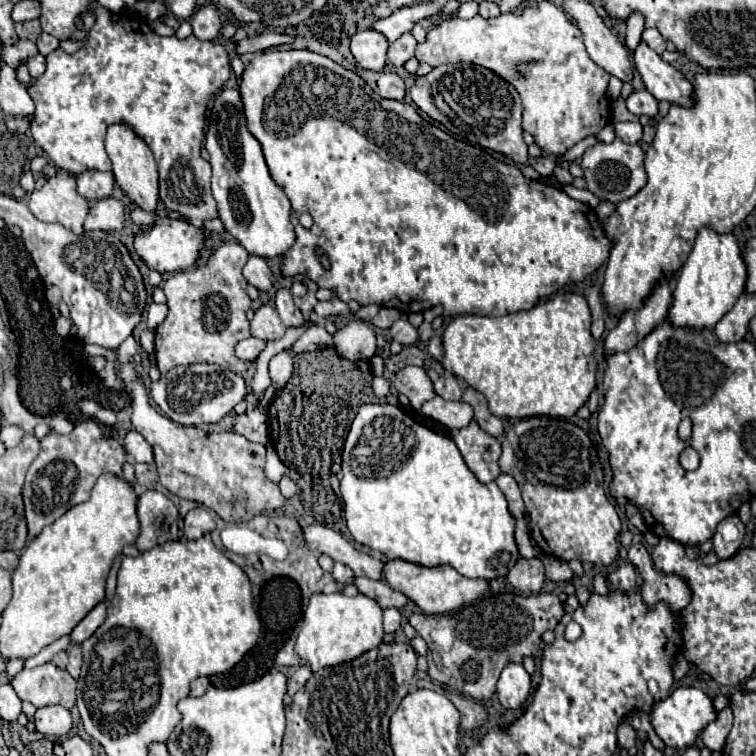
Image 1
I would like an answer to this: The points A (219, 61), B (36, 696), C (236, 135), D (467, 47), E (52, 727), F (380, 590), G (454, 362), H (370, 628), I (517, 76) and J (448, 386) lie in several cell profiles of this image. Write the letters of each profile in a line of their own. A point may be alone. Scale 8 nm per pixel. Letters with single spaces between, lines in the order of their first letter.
A
B
C
D I
E
F
G
H
J

